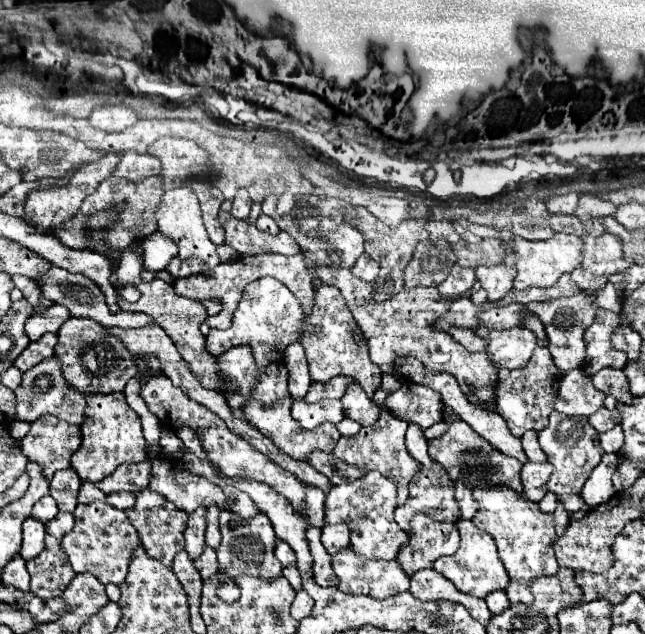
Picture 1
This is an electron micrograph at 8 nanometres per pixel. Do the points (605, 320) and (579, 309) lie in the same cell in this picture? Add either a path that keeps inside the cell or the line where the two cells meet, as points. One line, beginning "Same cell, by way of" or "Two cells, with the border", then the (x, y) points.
Two cells, with the border (584, 366), (586, 348), (583, 336), (588, 327), (592, 325), (599, 308)

